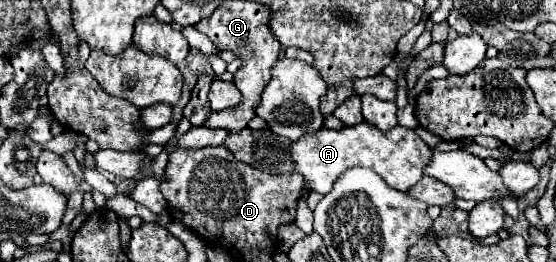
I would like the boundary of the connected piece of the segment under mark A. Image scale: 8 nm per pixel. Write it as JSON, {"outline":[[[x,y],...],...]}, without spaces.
{"outline":[[[361,123],[345,127],[343,131],[333,131],[321,127],[315,135],[305,135],[291,145],[291,159],[295,161],[295,171],[305,177],[309,191],[329,193],[337,177],[351,167],[369,167],[383,177],[387,185],[399,191],[407,191],[423,177],[423,167],[431,159],[431,149],[425,141],[407,127],[393,127],[387,133],[379,133],[373,125]]]}

